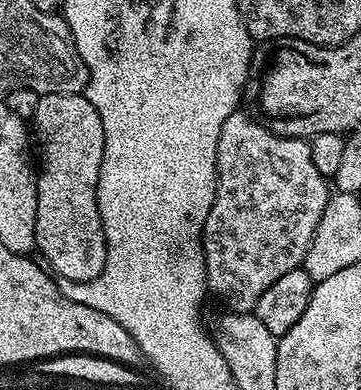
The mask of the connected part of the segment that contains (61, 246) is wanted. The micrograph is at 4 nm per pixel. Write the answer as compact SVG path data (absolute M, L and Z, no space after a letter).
M45 94L40 96L37 113L34 114L31 120L31 127L36 146L37 143L39 145L39 153L37 149L37 155L38 158L39 155L41 157L41 165L39 161L37 171L37 213L34 231L36 250L45 257L46 260L44 262L58 278L72 283L84 283L85 281L95 280L100 275L102 269L104 269L105 261L107 260L107 242L104 239L104 229L101 225L100 210L97 209L96 201L97 178L100 176L101 161L104 157L104 125L101 124L100 114L97 113L97 109L93 108L92 103L84 94Z

